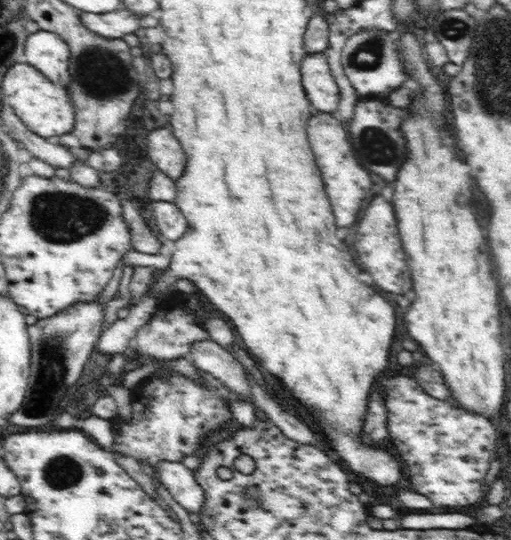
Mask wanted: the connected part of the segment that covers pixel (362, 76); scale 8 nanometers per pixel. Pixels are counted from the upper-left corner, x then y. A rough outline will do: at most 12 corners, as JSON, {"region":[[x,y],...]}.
{"region":[[363,29],[341,63],[362,99],[384,99],[409,79],[397,33]]}

